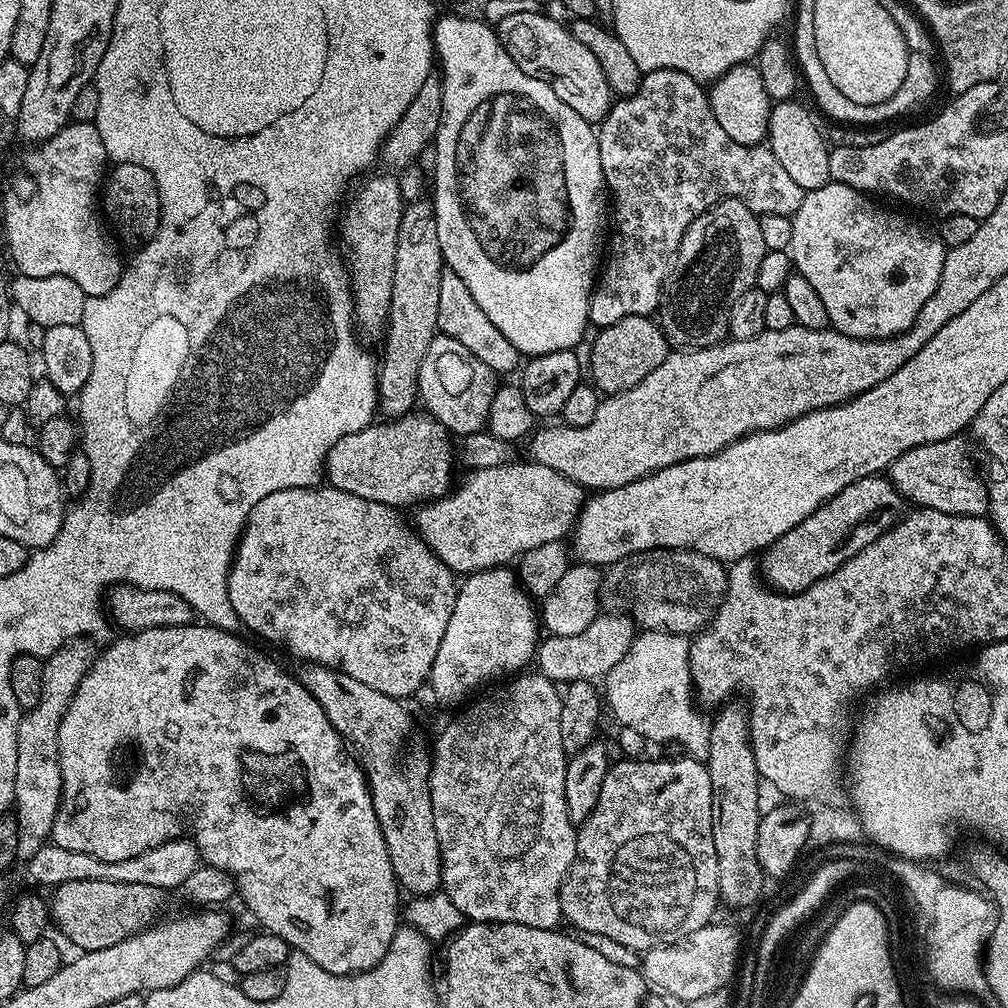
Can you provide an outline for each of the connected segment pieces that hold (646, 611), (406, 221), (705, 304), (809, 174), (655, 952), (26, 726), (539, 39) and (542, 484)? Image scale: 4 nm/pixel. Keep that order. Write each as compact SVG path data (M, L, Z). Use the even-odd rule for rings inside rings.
M655 548L654 550L646 550L645 552L635 552L626 558L622 558L618 562L607 565L606 571L603 573L600 582L600 599L605 605L608 604L609 609L619 610L621 613L632 617L633 622L641 629L652 629L654 631L676 632L678 635L688 636L695 634L700 629L705 628L712 621L712 616L716 613L716 609L724 600L724 591L728 589L728 568L723 563L714 558L706 558L706 554L698 554L697 552L688 552L684 548Z
M412 201L405 205L402 223L399 226L398 246L395 248L394 284L391 287L391 310L386 325L386 342L384 354L380 357L377 369L377 405L379 411L389 419L405 416L417 405L419 392L417 390L418 371L430 342L438 334L438 303L441 274L446 270L441 243L438 242L438 226L435 207L428 201Z
M717 200L714 207L707 208L702 215L694 218L694 222L690 222L690 226L682 234L682 242L662 289L658 309L658 323L673 349L709 348L729 339L730 310L734 302L738 302L738 298L746 294L746 290L756 287L758 266L762 266L765 251L760 217L750 211L741 200Z
M795 99L782 100L773 103L770 122L768 123L768 139L766 147L778 158L778 162L805 190L815 190L829 183L830 158L828 153L830 145L824 139L821 125L803 108L796 104Z
M709 922L705 928L694 930L694 934L685 936L683 940L674 944L659 944L657 948L643 953L644 980L653 993L691 1002L721 991L728 976L738 972L736 959L742 949L742 936L730 925L716 923Z
M76 638L64 644L54 655L44 660L44 677L42 678L42 698L33 712L25 712L18 720L18 766L14 778L14 819L17 826L17 857L28 861L31 856L38 854L40 847L49 843L54 826L54 818L58 814L60 795L62 794L62 778L60 777L60 759L56 757L58 730L62 718L68 709L68 703L74 698L82 678L92 666L94 651L87 639Z
M543 11L510 14L498 24L498 35L506 54L526 74L546 82L570 110L578 110L582 118L590 122L599 122L612 109L614 93L602 66L578 38L567 27L556 20L543 16Z
M513 462L469 471L461 488L453 487L447 494L415 509L414 527L417 534L453 574L471 574L511 565L524 553L538 546L546 546L546 542L563 541L576 527L576 519L584 508L586 489L558 474L558 470L550 470L550 466L527 463Z

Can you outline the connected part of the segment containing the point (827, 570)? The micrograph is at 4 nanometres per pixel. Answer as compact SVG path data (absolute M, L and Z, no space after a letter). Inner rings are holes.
M887 475L858 478L858 482L846 486L846 490L830 498L818 510L814 510L810 518L798 522L794 530L786 530L782 538L764 549L763 579L778 592L804 592L814 586L814 582L841 568L846 561L854 558L854 554L866 550L870 542L882 538L882 534L889 532L892 526L902 519L905 508L904 497L892 485Z

